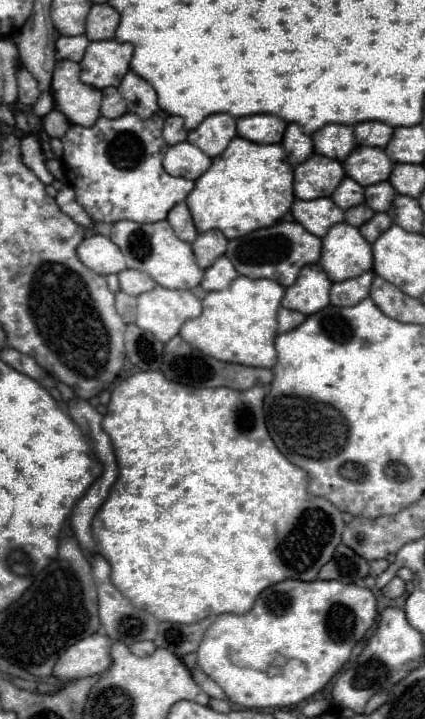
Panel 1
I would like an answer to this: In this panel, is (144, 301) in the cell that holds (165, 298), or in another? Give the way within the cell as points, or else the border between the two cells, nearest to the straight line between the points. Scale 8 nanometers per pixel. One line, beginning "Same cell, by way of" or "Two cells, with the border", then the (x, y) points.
Same cell, by way of (156, 306)

